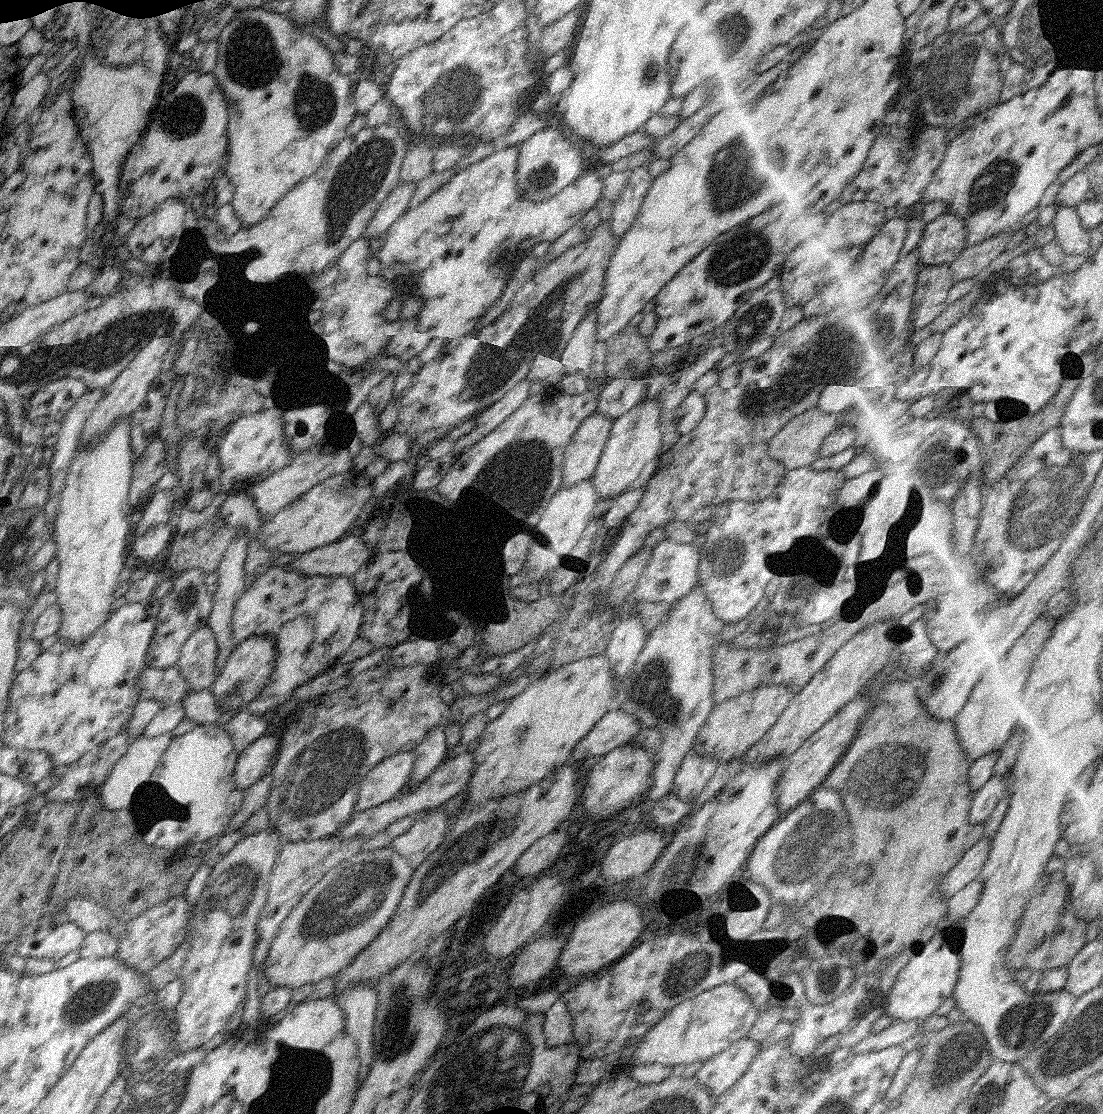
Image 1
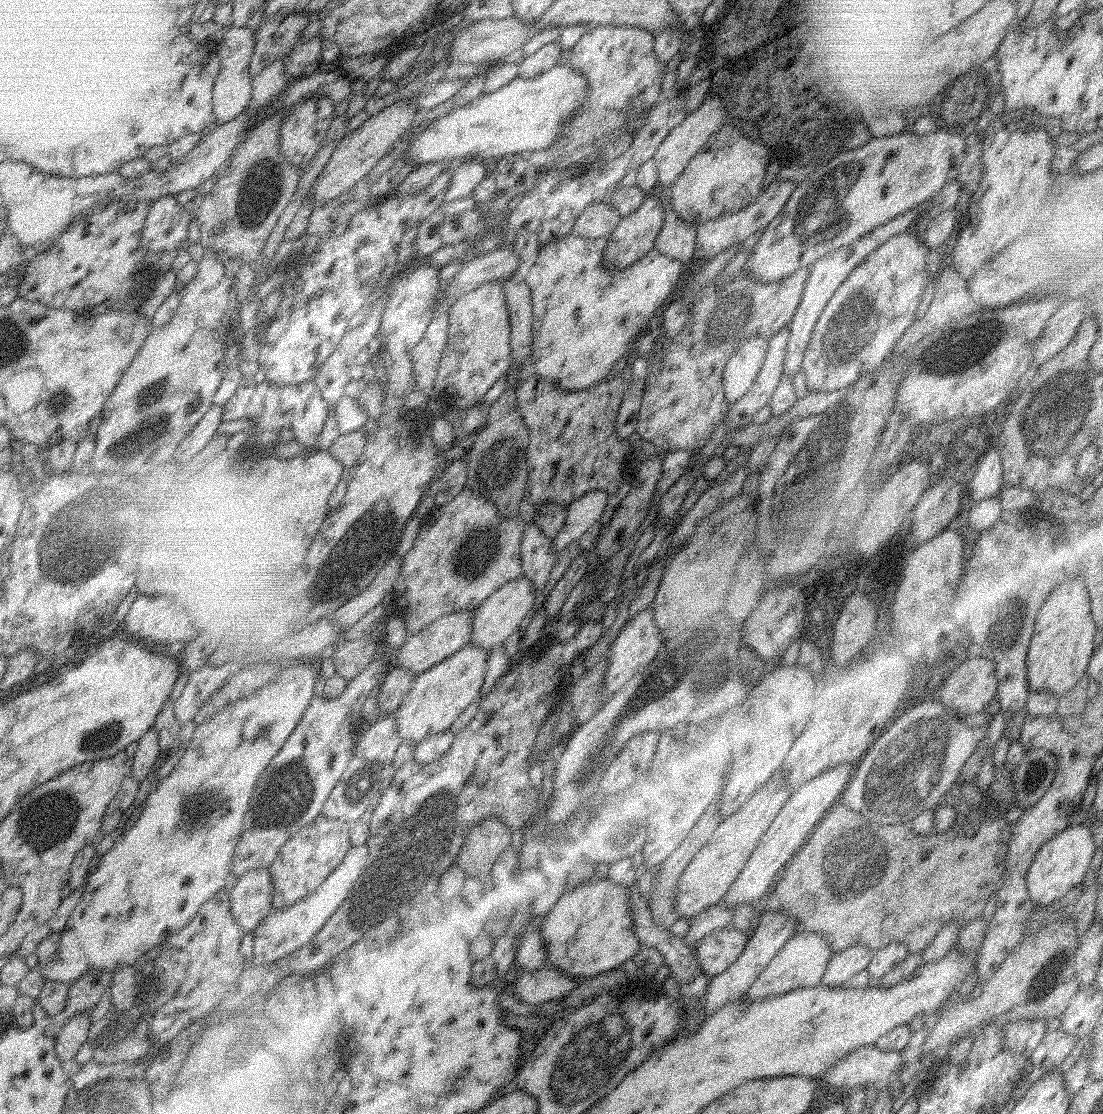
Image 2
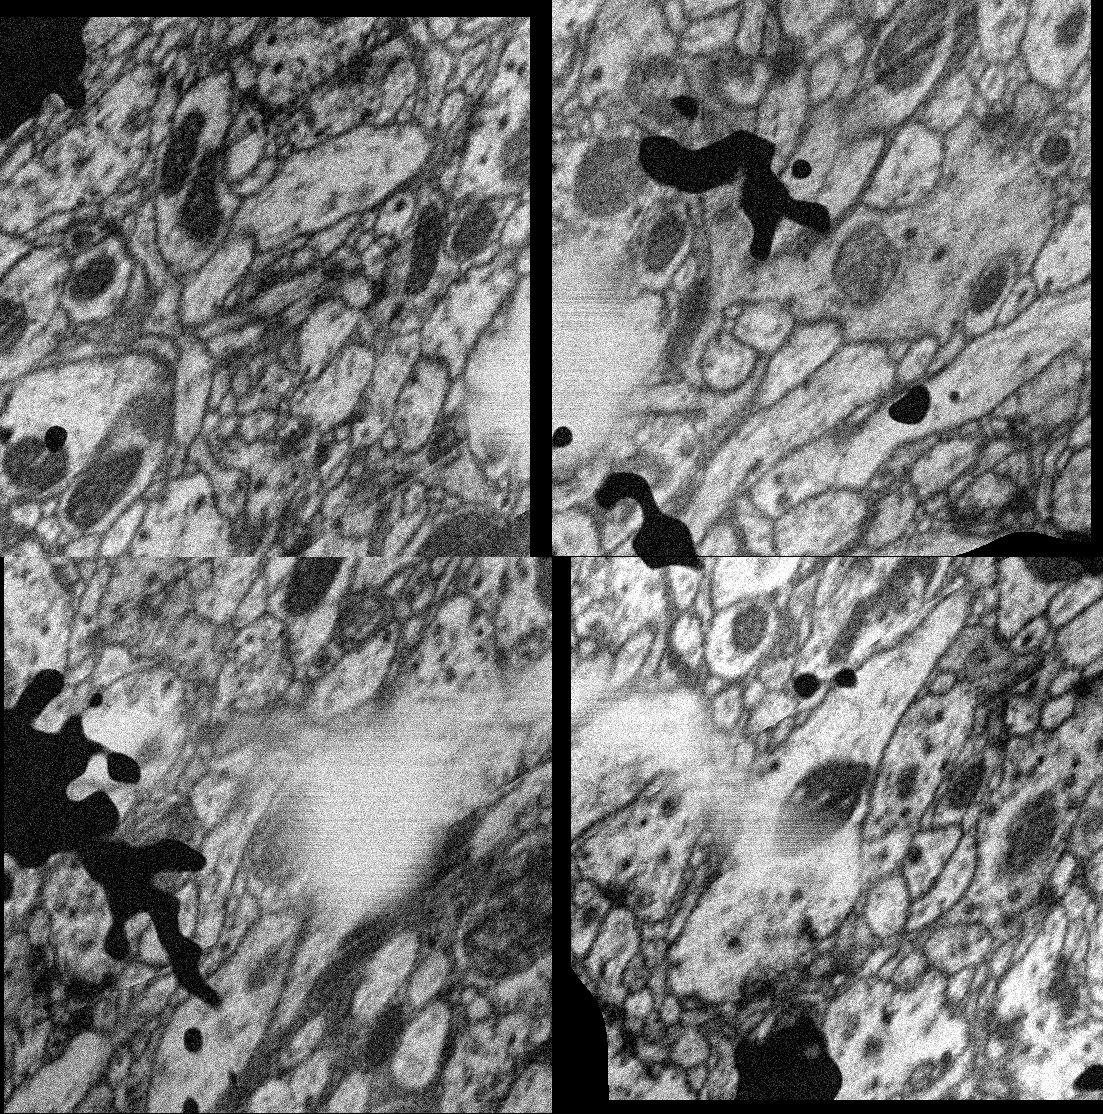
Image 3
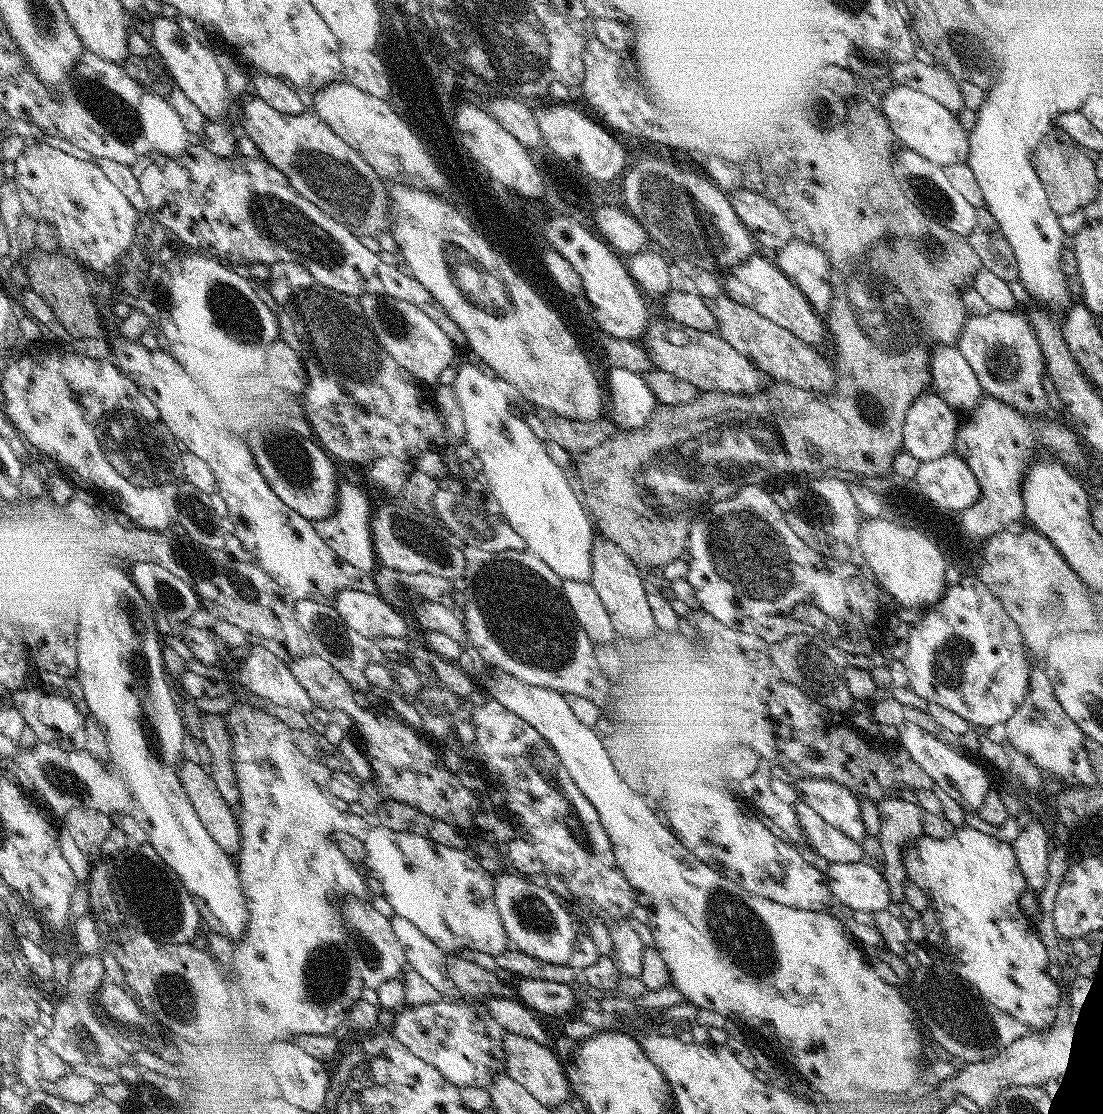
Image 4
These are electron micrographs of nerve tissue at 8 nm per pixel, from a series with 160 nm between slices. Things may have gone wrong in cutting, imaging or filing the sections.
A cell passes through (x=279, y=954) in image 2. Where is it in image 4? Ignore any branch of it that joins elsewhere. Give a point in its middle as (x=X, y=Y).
(x=830, y=800)

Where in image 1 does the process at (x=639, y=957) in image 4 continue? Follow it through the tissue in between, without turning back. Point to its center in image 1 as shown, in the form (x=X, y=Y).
(x=626, y=210)

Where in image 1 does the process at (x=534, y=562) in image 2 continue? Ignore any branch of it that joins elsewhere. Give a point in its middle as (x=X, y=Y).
(x=512, y=555)

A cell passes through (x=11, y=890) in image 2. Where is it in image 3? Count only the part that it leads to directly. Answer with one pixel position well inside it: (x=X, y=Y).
(x=620, y=938)

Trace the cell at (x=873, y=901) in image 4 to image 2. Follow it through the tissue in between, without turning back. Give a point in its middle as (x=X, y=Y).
(x=251, y=899)

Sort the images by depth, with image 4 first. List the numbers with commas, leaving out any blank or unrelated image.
4, 3, 1, 2

